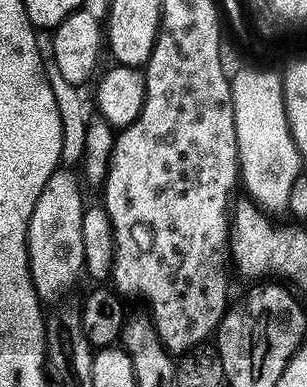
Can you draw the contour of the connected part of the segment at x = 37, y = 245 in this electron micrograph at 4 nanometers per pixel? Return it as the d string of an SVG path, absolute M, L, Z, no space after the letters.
M59 166L47 178L39 198L35 202L35 210L31 210L29 229L25 231L25 242L29 249L29 272L33 276L33 285L37 297L46 305L56 305L77 284L77 279L85 272L85 255L83 254L83 214L87 201L81 197L81 184L77 181L74 169L69 166Z

